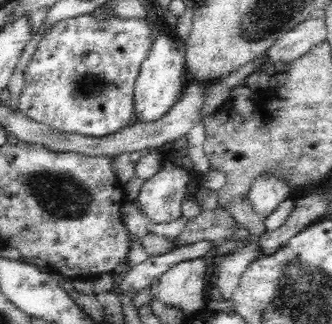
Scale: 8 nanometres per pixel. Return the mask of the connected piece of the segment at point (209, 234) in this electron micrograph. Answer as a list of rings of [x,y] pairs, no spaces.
[[[221,206],[213,210],[201,210],[201,214],[197,214],[195,218],[187,219],[183,232],[175,238],[175,245],[188,245],[200,240],[230,240],[237,225],[238,222]]]

